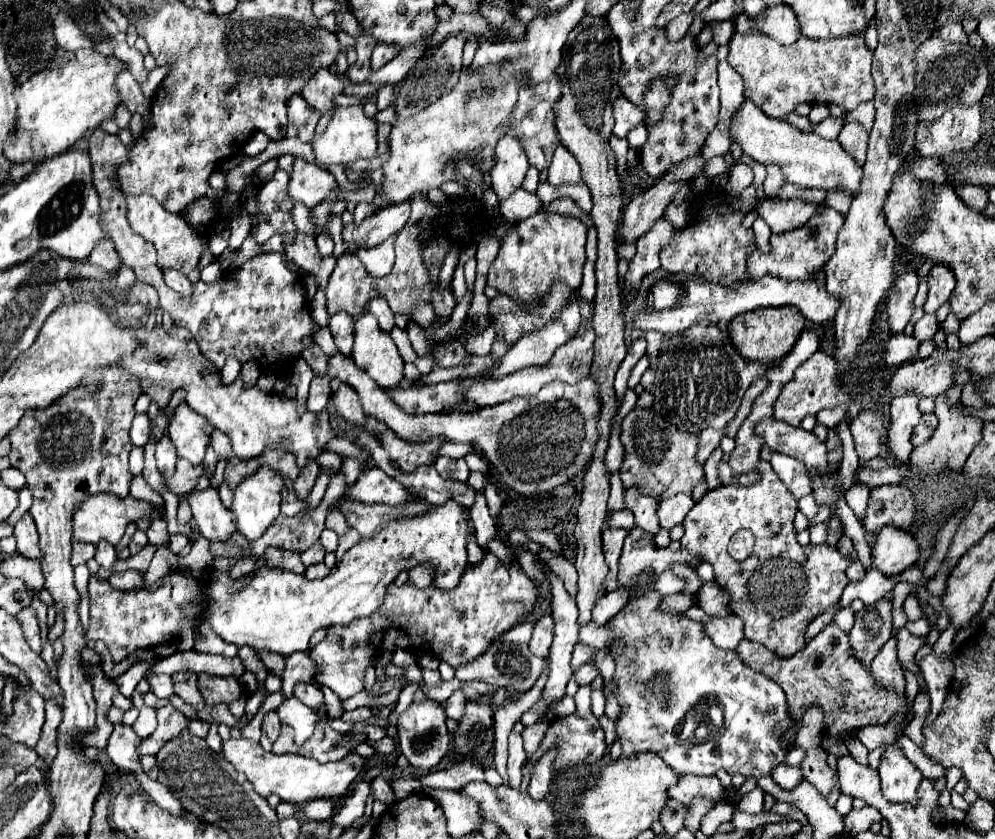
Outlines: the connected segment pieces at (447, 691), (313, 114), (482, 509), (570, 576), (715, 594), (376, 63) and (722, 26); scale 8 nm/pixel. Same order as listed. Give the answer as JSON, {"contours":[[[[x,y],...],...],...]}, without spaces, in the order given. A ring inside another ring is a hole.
{"contours":[[[[454,678],[454,680],[450,680],[450,682],[440,680],[440,684],[436,684],[436,686],[426,686],[426,684],[422,684],[422,690],[424,690],[426,696],[432,696],[432,700],[436,698],[436,700],[446,702],[456,690],[460,690],[460,686],[462,686],[462,682]]],[[[296,94],[288,102],[288,134],[286,136],[298,136],[302,142],[310,142],[318,120],[320,120],[320,114],[314,108],[308,108],[306,100]]],[[[482,492],[476,494],[476,504],[472,506],[470,510],[470,520],[472,520],[472,526],[474,526],[474,532],[476,532],[476,542],[478,546],[488,552],[488,542],[496,538],[496,526],[494,526],[494,520],[492,516],[488,514],[488,506],[486,506],[486,498]]],[[[543,548],[538,556],[546,563],[546,566],[549,567],[550,570],[561,578],[567,592],[572,597],[575,597],[577,594],[578,575],[574,564],[567,559],[556,556],[546,548]]],[[[706,582],[702,588],[700,588],[700,592],[696,594],[696,600],[698,600],[698,606],[706,612],[706,614],[710,614],[710,616],[722,616],[722,618],[726,618],[726,616],[730,616],[732,614],[732,610],[730,610],[730,596],[728,596],[728,592],[724,592],[718,584],[714,584],[714,582]]],[[[376,44],[374,52],[372,52],[372,60],[370,60],[372,70],[378,70],[378,68],[382,68],[384,64],[388,64],[388,62],[396,56],[396,52],[398,52],[398,48],[394,48],[394,46]]],[[[722,20],[722,22],[714,22],[714,24],[712,24],[712,42],[714,42],[716,46],[728,44],[730,38],[732,38],[732,34],[734,34],[734,24],[732,24],[732,20]]]]}

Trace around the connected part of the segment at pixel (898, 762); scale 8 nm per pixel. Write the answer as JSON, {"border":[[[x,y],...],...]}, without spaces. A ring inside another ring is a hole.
{"border":[[[888,746],[880,768],[882,780],[882,794],[890,802],[914,802],[916,804],[916,790],[922,782],[922,772],[904,756],[900,746]]]}

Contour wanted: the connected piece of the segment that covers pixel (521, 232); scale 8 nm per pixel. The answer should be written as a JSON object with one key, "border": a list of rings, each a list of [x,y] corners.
{"border":[[[560,214],[530,216],[500,240],[500,252],[490,266],[487,285],[526,307],[546,294],[556,280],[566,282],[570,290],[578,290],[582,284],[582,266],[586,262],[584,246],[586,226],[578,218]]]}

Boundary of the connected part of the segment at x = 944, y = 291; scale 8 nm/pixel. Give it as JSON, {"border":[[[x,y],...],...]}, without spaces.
{"border":[[[934,264],[928,272],[928,298],[924,304],[924,312],[934,314],[942,304],[946,304],[952,296],[954,286],[956,280],[952,276],[952,270],[944,264]]]}

